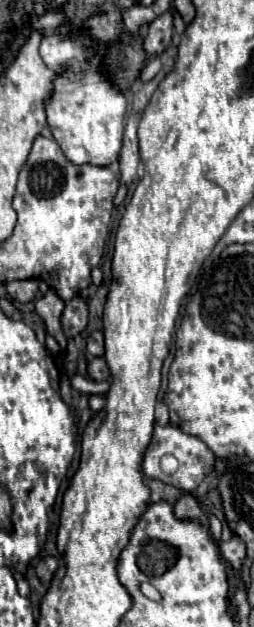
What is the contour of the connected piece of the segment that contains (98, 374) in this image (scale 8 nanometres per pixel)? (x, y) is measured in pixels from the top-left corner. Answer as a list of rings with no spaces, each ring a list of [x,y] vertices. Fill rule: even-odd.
[[[94,357],[90,363],[88,363],[88,375],[94,379],[94,381],[106,381],[110,377],[110,371],[108,371],[108,365],[102,357]]]

